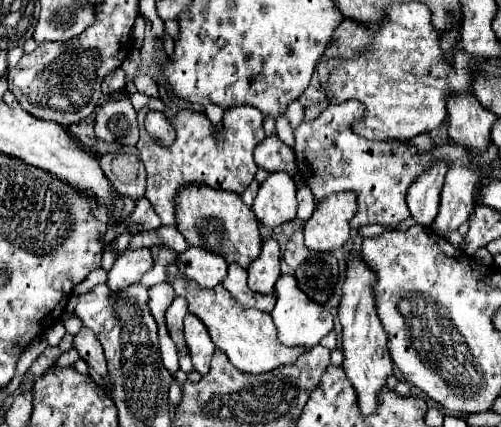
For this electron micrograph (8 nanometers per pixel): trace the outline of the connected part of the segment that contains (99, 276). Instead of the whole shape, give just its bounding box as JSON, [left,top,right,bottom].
[73,268,108,296]

